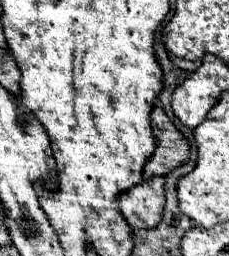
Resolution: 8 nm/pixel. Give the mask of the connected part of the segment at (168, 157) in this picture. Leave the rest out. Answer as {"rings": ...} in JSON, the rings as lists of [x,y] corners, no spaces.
{"rings":[[[154,107],[150,113],[152,133],[156,137],[156,151],[144,165],[144,179],[148,181],[154,175],[166,175],[180,163],[188,159],[188,141],[174,127],[162,107]]]}

